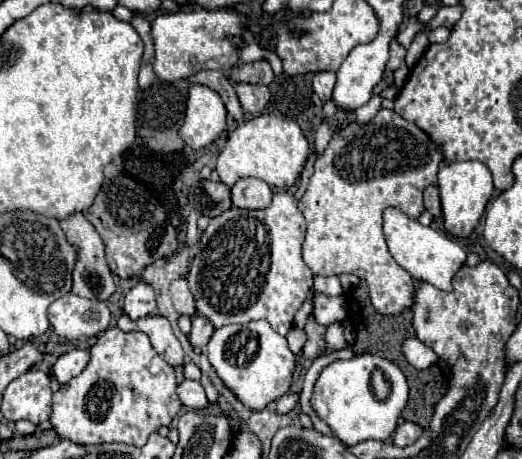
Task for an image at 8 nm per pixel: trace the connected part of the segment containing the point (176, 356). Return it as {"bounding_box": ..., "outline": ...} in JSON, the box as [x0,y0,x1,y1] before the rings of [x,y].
{"bounding_box":[118,313,184,367],"outline":[[[126,313],[120,315],[118,319],[118,327],[122,331],[142,331],[150,337],[152,347],[162,355],[162,359],[166,363],[170,363],[172,367],[182,365],[184,363],[184,353],[182,353],[182,345],[176,339],[170,321],[162,315],[146,315],[138,321],[132,321]]]}

